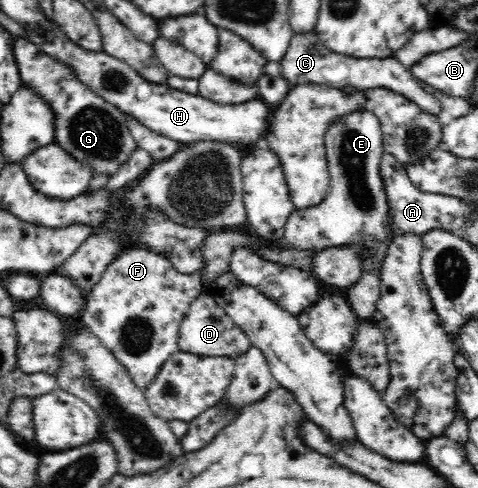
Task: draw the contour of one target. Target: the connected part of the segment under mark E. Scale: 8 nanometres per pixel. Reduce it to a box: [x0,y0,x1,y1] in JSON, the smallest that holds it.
[282,112,399,275]

